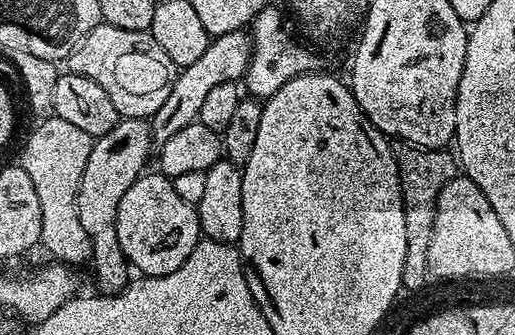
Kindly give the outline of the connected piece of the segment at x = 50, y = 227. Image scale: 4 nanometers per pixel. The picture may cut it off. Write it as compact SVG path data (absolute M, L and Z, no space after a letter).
M46 116L30 134L26 147L22 150L20 164L32 184L36 187L36 196L40 199L42 217L42 237L45 242L78 242L82 238L83 219L78 216L78 193L80 176L84 176L84 164L88 156L92 138L75 124L57 116Z

